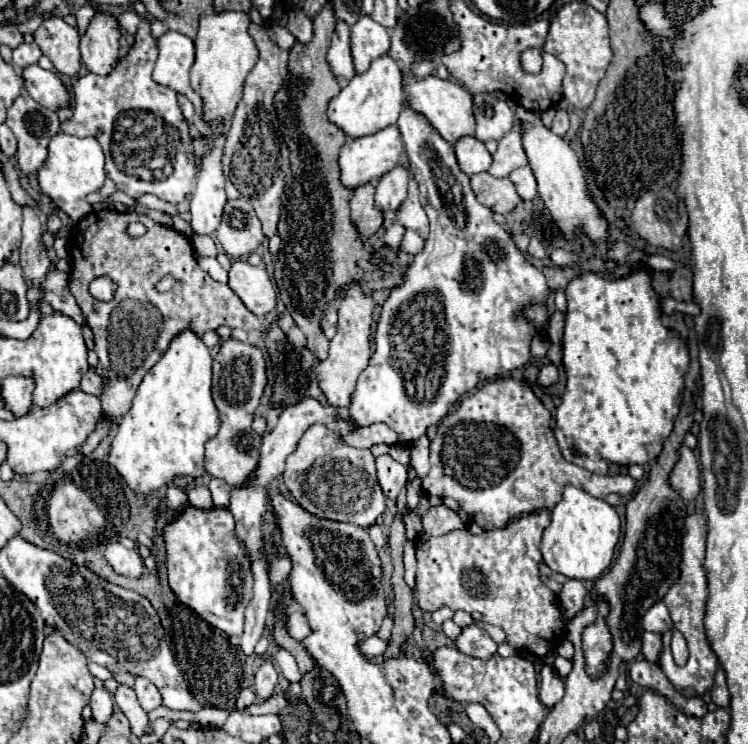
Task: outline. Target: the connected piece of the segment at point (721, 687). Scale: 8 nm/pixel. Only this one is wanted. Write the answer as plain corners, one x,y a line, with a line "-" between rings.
718,668
718,672
716,672
714,686
710,690
710,698
720,708
728,708
730,706
730,692
728,692
728,686
726,686
726,672
722,668

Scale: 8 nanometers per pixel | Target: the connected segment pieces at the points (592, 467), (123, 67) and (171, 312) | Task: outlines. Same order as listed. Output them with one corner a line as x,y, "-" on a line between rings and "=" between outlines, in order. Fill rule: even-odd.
588,272
584,276
574,278
568,288
566,288
566,298
568,298
568,310
566,310
566,326
564,326
564,342
562,342
562,354
564,354
564,370
566,370
566,392
562,396
562,404
556,410
556,428
554,436
558,440
562,456
576,464
582,466
594,474
606,474
610,464
618,466
632,466
632,464
642,464
642,462
652,462
662,448
662,442
670,436
674,418
678,416
678,408
682,402
682,390
684,390
684,374
688,370
688,348
682,344
668,328
662,326
660,320
660,302
658,294
654,292
650,284
650,274
648,272
634,272
628,278
620,280
604,280
594,272
=
142,20
134,34
134,44
110,76
86,74
78,78
72,88
74,116
62,124
62,132
78,138
94,136
104,150
108,178
128,196
140,198
142,194
154,194
172,204
180,204
192,192
196,180
194,146
190,128
176,102
178,94
152,80
156,58
156,38
150,34
150,22
-
128,160
134,162
130,164
132,168
126,164
-
144,170
160,170
162,174
144,174
=
108,208
90,212
90,216
84,216
74,226
66,248
68,256
72,258
68,290
88,318
88,326
94,332
94,350
98,352
98,358
106,358
96,366
96,372
104,378
104,392
100,396
104,416
120,418
130,410
144,374
162,358
172,338
184,330
194,330
194,334
202,336
204,332
216,330
222,324
242,328
246,332
266,332
268,328
242,304
242,300
238,300
238,296
234,296
228,286
214,282
198,266
194,248
184,234
160,226
144,214
122,214
-
130,222
142,222
148,232
140,238
132,238
126,232
-
100,274
108,274
118,284
114,300
106,304
88,302
88,282
-
168,274
176,280
176,284
168,292
158,292
158,280

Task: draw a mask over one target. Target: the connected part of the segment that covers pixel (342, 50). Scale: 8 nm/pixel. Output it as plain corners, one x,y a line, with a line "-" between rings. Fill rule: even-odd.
344,22
336,24
326,60
338,80
342,78
350,80
356,76
356,70
352,66
352,56
350,56
350,26
348,24

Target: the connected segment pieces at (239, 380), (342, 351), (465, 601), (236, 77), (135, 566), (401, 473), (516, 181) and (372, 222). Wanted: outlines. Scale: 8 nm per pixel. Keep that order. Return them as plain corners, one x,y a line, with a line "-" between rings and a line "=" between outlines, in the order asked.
226,340
214,356
212,394
220,414
220,430
206,444
206,472
214,478
224,480
232,488
246,486
252,480
254,470
260,464
260,442
262,438
252,430
254,410
258,408
268,384
264,354
240,340
=
346,286
336,304
338,304
338,332
330,340
328,362
318,362
314,366
314,374
316,374
320,390
328,398
328,404
334,408
348,408
350,396
356,388
356,380
370,360
370,340
368,338
370,338
370,326
372,326
374,300
372,296
364,294
358,286
=
540,510
510,522
506,528
486,530
478,536
468,532
468,528
452,530
438,538
428,534
418,536
416,538
416,560
418,560
416,594
418,594
420,610
430,614
440,606
448,606
454,612
464,610
482,624
500,626
508,636
508,644
512,644
516,650
530,652
534,656
544,656
550,650
554,650
562,642
566,622
556,604
556,594
542,584
538,574
540,572
538,566
542,562
540,538
548,524
550,524
550,512
=
212,12
200,16
200,28
196,34
196,62
190,70
192,88
204,100
204,116
212,122
224,122
226,116
234,114
238,100
242,98
242,88
246,74
258,62
258,48
254,38
248,34
250,28
248,12
=
120,542
108,544
104,556
110,562
110,566
118,574
122,574
126,578
140,578
142,572
144,572
144,568
146,568
144,562
142,562
142,556
138,554
138,550
128,550
=
388,454
376,458
376,468
378,468
378,482
382,486
382,492
388,498
396,500
398,492
406,486
408,470
402,464
398,464
396,460
392,460
=
530,166
514,170
514,172
510,174
510,180
512,180
512,184
516,186
516,192
520,194
522,200
534,200
534,198
538,196
538,190
536,190
536,178
534,178
=
362,184
362,186
354,188
350,208
352,208
352,222
358,226
358,230
362,232
364,238
370,238
374,232
378,232
384,216
374,204
374,186
372,184

